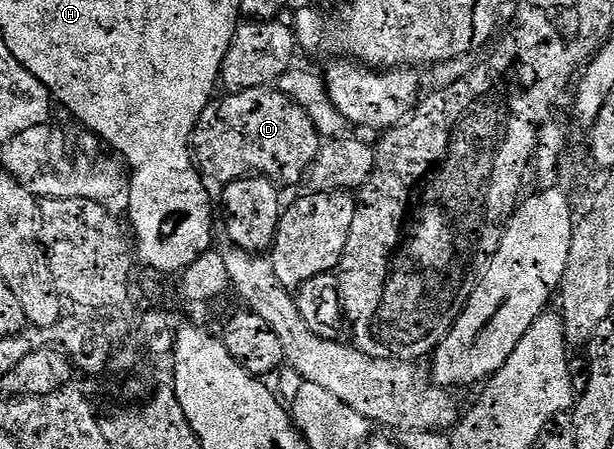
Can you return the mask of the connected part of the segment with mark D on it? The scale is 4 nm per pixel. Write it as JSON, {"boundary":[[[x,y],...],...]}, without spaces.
{"boundary":[[[268,86],[225,93],[222,99],[217,97],[210,101],[193,130],[191,150],[206,180],[218,179],[218,184],[224,185],[250,175],[263,175],[278,185],[284,185],[297,183],[300,179],[302,182],[308,176],[309,167],[315,161],[322,142],[322,135],[315,125],[311,125],[311,117],[307,117],[304,109],[281,90]]]}

